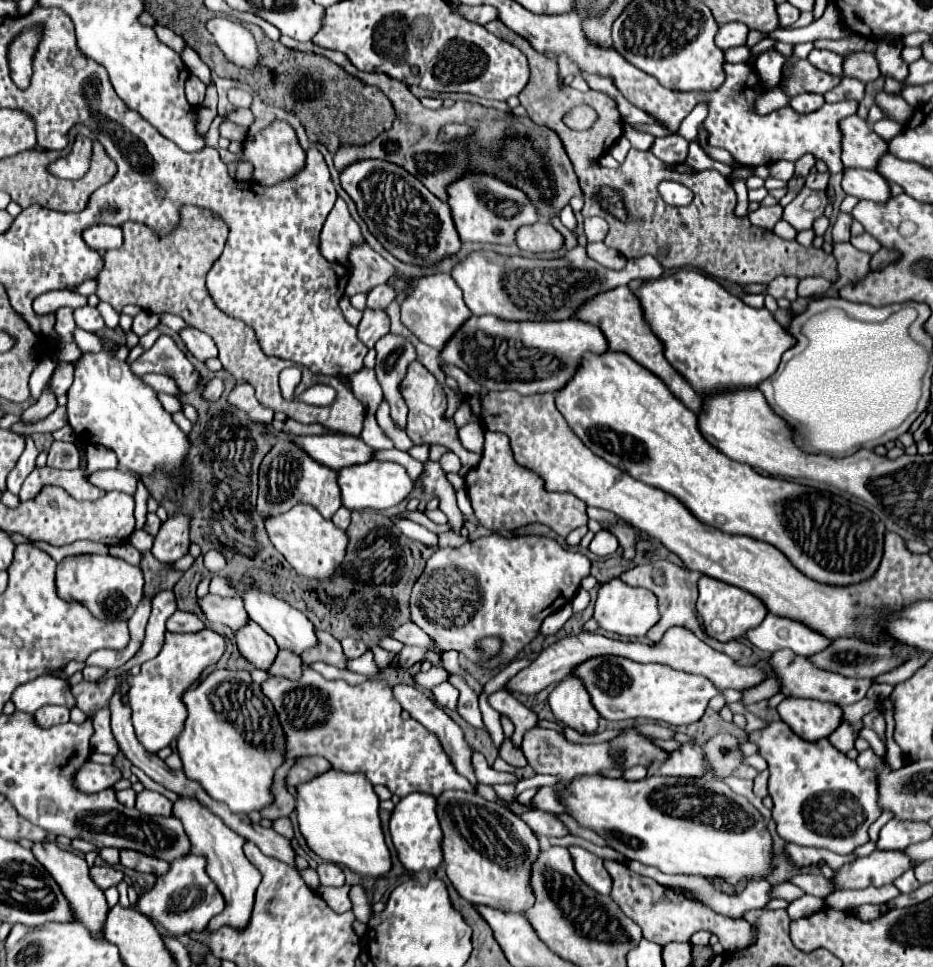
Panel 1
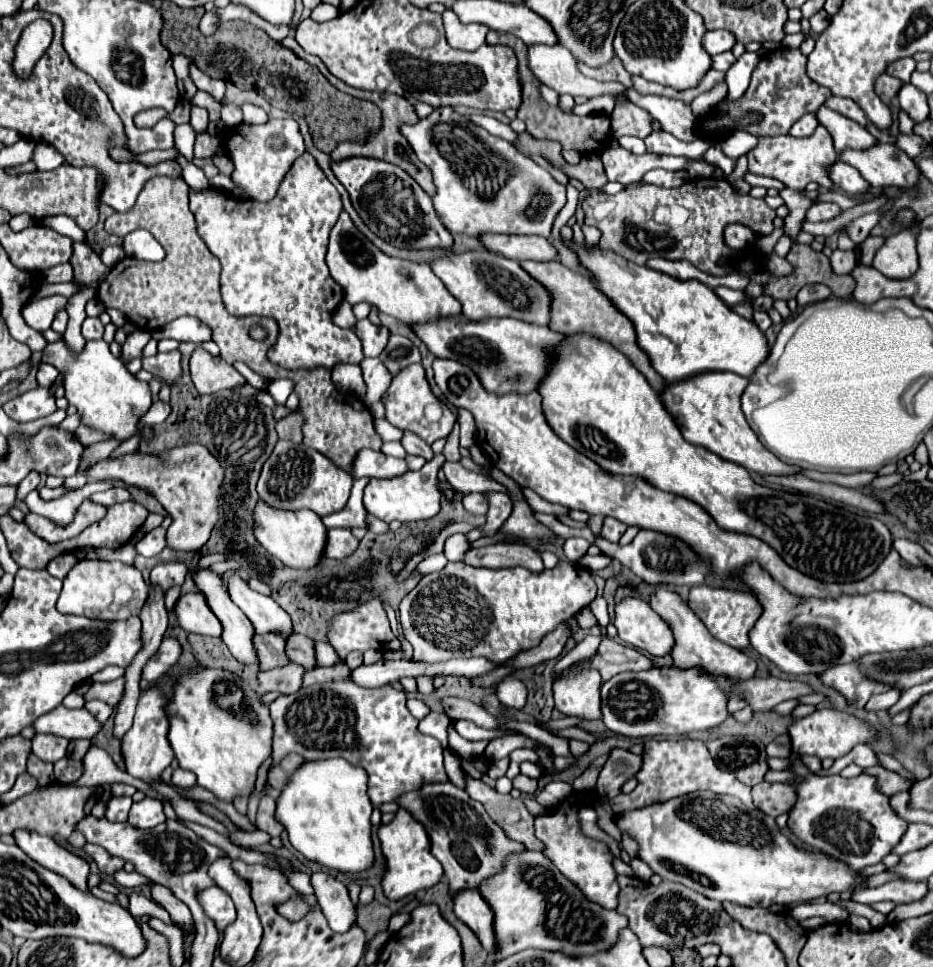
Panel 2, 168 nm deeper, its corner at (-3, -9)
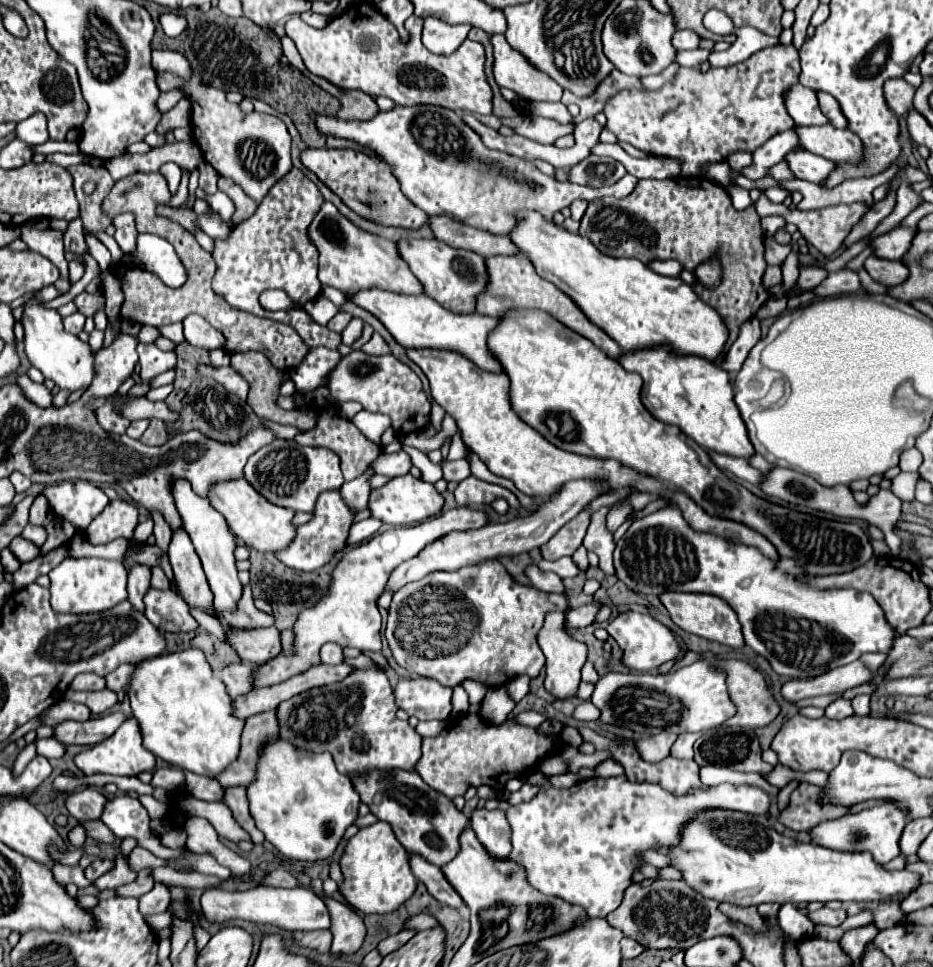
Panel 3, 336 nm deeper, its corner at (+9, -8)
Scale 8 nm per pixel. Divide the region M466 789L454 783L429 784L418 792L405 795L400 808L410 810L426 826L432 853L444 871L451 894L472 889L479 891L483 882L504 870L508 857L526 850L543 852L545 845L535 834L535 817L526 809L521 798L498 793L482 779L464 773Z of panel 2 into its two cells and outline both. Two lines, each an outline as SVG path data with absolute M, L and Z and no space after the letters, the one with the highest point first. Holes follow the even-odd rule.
M464 771L462 773L468 796L484 804L490 818L502 826L503 832L510 839L522 843L526 850L543 852L545 845L535 834L535 817L528 812L521 798L502 795L482 779L474 779Z
M454 783L429 784L418 792L405 795L399 803L400 808L410 810L426 826L432 853L444 871L444 879L449 883L451 894L472 889L479 891L483 882L498 876L504 870L508 857L522 854L526 847L519 841L510 839L497 825L484 808L484 804L468 796L465 789Z

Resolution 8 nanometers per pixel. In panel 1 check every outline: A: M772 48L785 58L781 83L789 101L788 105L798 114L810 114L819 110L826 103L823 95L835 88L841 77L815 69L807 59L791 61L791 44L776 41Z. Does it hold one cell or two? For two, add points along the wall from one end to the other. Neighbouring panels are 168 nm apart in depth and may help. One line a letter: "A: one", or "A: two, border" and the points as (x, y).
A: two, border (822, 95), (820, 93), (801, 92), (795, 95), (789, 102)

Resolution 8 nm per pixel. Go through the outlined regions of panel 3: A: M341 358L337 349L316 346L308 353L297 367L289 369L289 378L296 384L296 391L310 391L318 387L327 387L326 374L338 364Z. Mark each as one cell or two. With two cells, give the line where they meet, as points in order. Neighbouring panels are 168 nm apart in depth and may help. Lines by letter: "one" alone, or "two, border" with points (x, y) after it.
A: one

